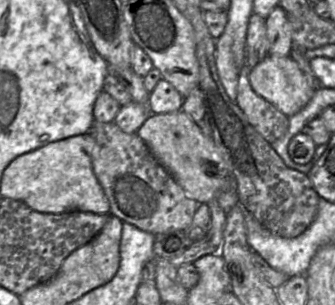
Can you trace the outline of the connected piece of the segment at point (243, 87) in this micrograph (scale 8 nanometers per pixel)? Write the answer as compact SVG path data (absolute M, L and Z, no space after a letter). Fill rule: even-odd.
M245 64L238 76L235 102L245 113L249 123L271 144L287 131L288 117L253 90L248 73L249 69Z

